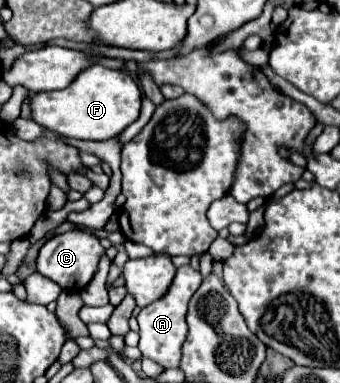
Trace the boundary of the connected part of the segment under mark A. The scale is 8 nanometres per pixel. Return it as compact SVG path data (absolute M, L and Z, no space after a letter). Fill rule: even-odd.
M183 265L177 269L177 275L173 279L173 285L169 287L169 291L165 293L165 297L161 297L159 301L147 305L145 309L141 309L141 313L137 315L139 321L139 349L143 353L143 357L149 357L153 361L157 361L159 365L167 367L179 367L181 361L181 345L187 337L187 323L185 323L185 313L187 313L187 303L193 297L193 293L199 289L201 285L201 275L199 271L195 271L191 265Z

